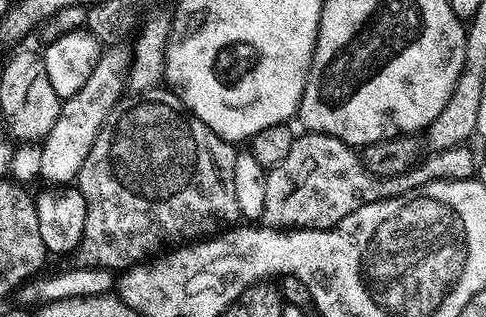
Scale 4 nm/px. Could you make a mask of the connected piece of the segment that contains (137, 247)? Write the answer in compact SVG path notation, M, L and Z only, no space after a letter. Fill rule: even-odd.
M171 89L146 90L139 96L132 96L132 99L126 102L117 105L116 109L108 114L108 118L94 140L94 148L90 148L90 156L86 156L86 164L82 164L78 179L78 189L86 200L86 224L84 239L80 241L78 251L79 261L86 266L105 266L113 272L123 272L129 266L135 266L136 263L143 262L169 248L203 240L241 221L238 199L234 197L234 160L238 153L237 147L224 138L219 138L210 128L206 128L206 124L202 124L202 120L195 118Z

